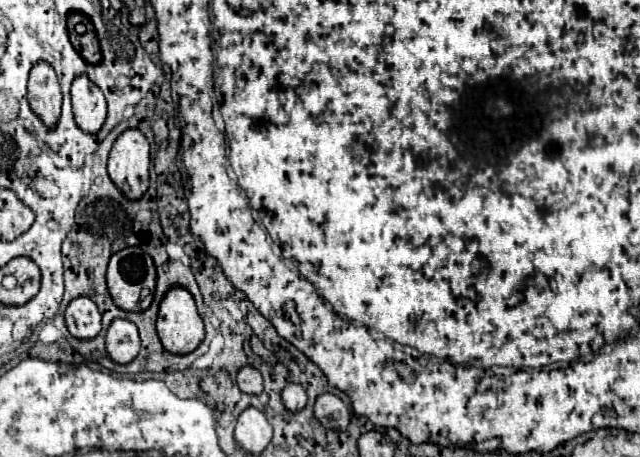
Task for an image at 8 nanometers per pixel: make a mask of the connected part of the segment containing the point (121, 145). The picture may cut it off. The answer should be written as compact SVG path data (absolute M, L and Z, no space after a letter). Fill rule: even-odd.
M131 128L117 136L109 152L109 178L127 198L141 198L149 186L149 142L141 130Z

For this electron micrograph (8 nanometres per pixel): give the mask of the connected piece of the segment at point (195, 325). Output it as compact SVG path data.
M175 286L165 292L157 314L157 334L173 354L193 352L203 342L203 320L189 290Z

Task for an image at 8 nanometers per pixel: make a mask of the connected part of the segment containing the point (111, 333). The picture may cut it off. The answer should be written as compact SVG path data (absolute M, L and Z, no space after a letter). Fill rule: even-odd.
M115 318L105 336L107 354L117 364L129 364L141 348L137 326L125 318Z

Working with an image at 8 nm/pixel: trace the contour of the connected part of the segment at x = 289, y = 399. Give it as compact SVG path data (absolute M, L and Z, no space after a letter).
M293 382L287 384L287 386L283 388L281 396L283 396L283 404L285 404L287 410L291 410L291 412L303 410L305 404L307 404L307 394L305 394L305 390L303 390L301 384L293 384Z

